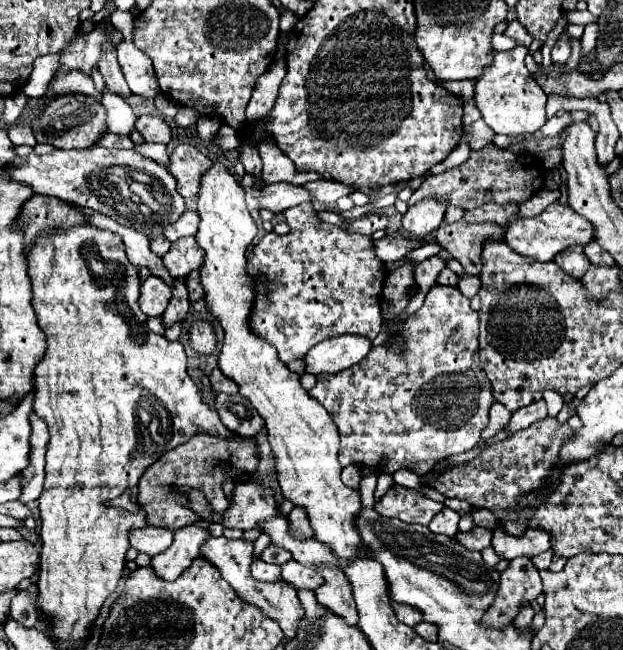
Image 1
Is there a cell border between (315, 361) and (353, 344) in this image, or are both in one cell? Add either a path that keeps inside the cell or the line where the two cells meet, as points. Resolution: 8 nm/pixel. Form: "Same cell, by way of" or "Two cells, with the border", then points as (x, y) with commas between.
Same cell, by way of (338, 344)

